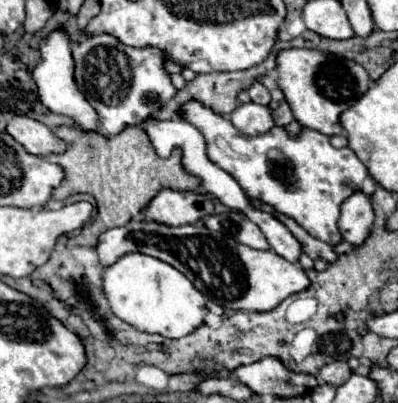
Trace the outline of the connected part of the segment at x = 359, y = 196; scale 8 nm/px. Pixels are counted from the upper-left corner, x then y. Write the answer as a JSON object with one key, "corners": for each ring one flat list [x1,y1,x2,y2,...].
{"corners":[[354,192,342,202,338,228,342,238,352,246,362,244,374,222,374,210,370,196,364,192]]}

